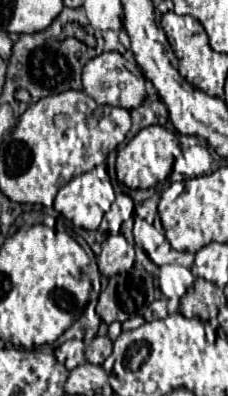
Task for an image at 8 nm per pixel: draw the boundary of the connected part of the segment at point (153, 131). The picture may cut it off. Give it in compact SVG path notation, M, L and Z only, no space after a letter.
M148 126L140 130L124 148L118 150L116 158L116 176L122 184L134 190L146 190L160 182L164 182L173 169L174 156L182 154L181 144L177 135L164 126Z

